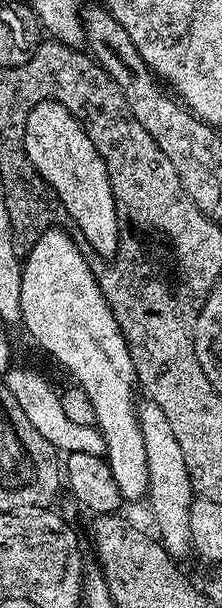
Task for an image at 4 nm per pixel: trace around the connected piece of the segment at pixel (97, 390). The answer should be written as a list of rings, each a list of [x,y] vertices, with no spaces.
[[[51,227],[42,233],[22,261],[21,324],[26,325],[27,331],[34,336],[35,343],[44,352],[51,353],[78,380],[75,382],[88,395],[88,399],[92,399],[92,407],[96,411],[96,427],[106,440],[104,456],[110,464],[112,479],[116,479],[116,487],[120,487],[122,496],[127,502],[138,501],[141,497],[143,500],[150,487],[150,476],[148,455],[144,451],[144,435],[140,431],[136,400],[134,401],[136,378],[132,355],[112,315],[112,307],[108,307],[100,291],[87,254],[82,254],[83,246],[77,240],[74,242],[64,230],[58,228]]]

